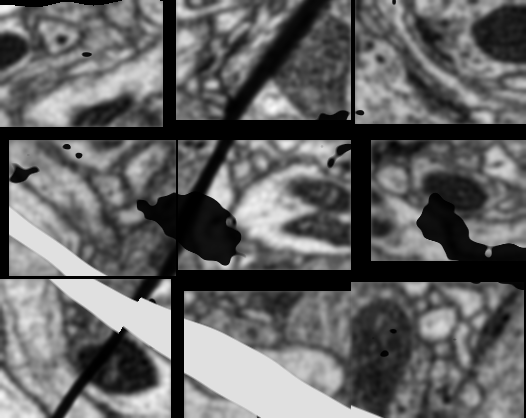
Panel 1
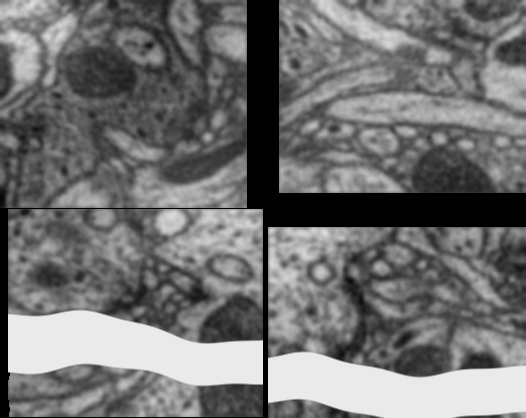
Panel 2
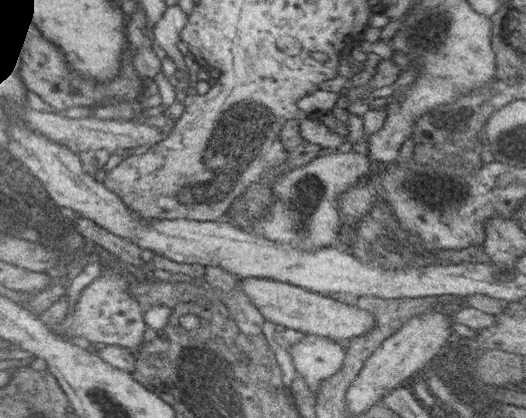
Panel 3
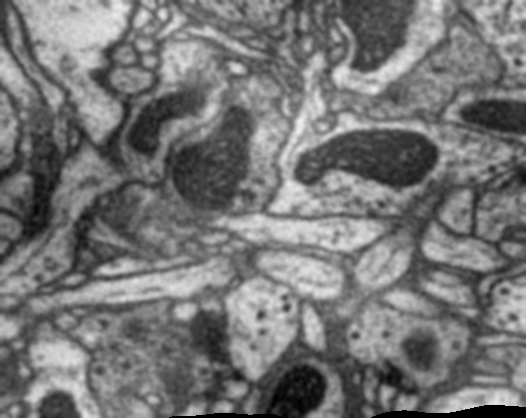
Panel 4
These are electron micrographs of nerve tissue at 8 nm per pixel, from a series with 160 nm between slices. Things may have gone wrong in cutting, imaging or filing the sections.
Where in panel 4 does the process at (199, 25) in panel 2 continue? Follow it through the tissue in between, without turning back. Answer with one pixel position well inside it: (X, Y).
(455, 210)

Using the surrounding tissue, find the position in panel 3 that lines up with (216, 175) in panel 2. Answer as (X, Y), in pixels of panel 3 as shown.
(523, 321)

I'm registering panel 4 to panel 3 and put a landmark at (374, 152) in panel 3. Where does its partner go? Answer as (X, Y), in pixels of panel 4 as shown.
(331, 127)

